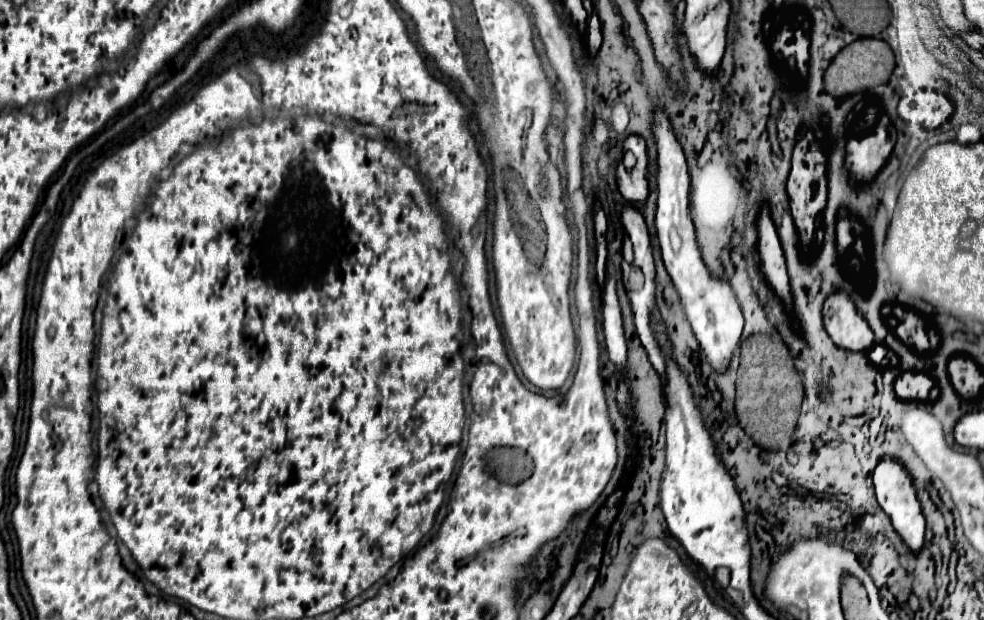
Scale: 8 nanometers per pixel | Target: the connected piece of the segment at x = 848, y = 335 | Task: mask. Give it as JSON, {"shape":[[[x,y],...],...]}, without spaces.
{"shape":[[[834,292],[824,302],[824,328],[832,342],[844,350],[864,352],[872,348],[874,334],[844,292]]]}

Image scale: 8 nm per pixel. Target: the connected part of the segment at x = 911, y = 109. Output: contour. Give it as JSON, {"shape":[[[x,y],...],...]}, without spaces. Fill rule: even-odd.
{"shape":[[[918,90],[914,94],[902,96],[898,102],[898,116],[904,122],[918,124],[928,130],[938,128],[942,122],[948,120],[950,114],[952,102],[946,96],[936,94],[934,90]]]}

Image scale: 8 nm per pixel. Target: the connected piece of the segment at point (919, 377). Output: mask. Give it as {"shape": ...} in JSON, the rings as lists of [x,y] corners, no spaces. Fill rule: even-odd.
{"shape":[[[904,372],[896,378],[894,388],[902,400],[928,400],[930,390],[934,388],[934,380],[928,374]]]}

